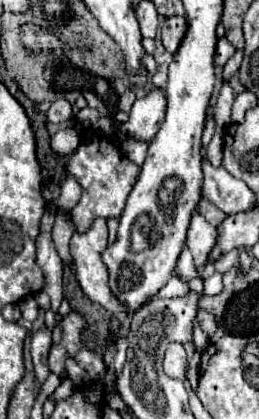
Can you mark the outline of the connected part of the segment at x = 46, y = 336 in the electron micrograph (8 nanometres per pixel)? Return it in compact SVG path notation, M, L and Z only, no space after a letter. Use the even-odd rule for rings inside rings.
M40 328L36 332L32 332L32 362L34 362L34 372L36 378L40 382L46 380L46 376L50 374L48 370L48 352L52 346L52 330L50 328Z

